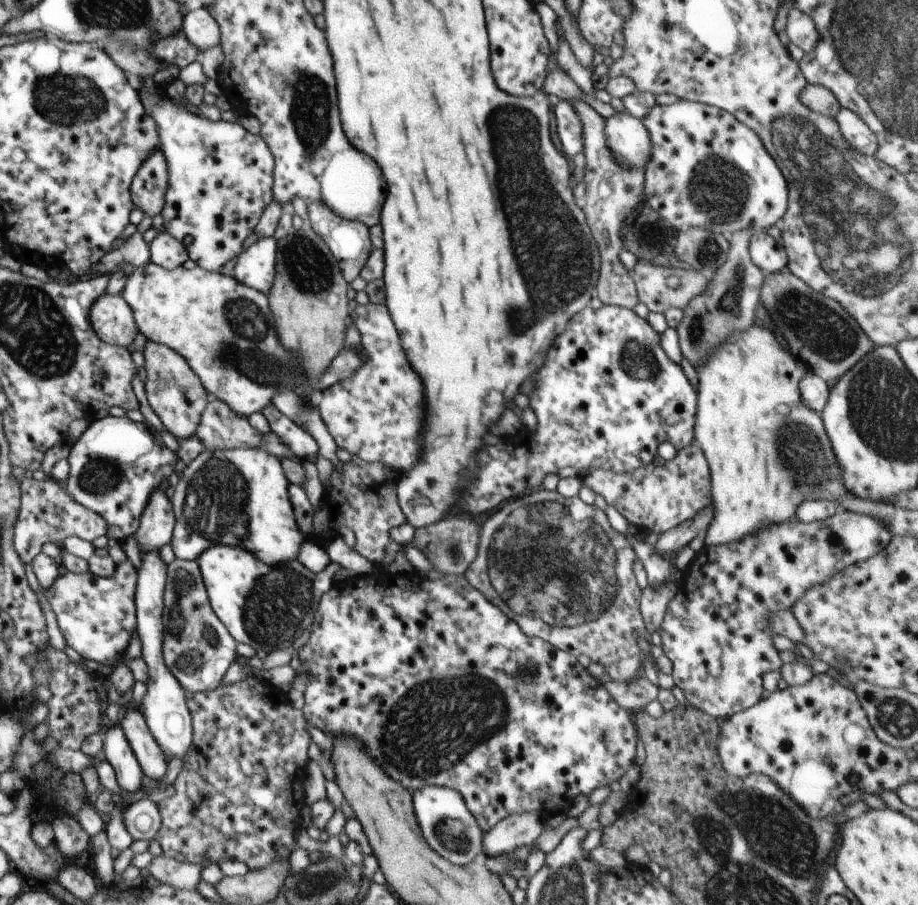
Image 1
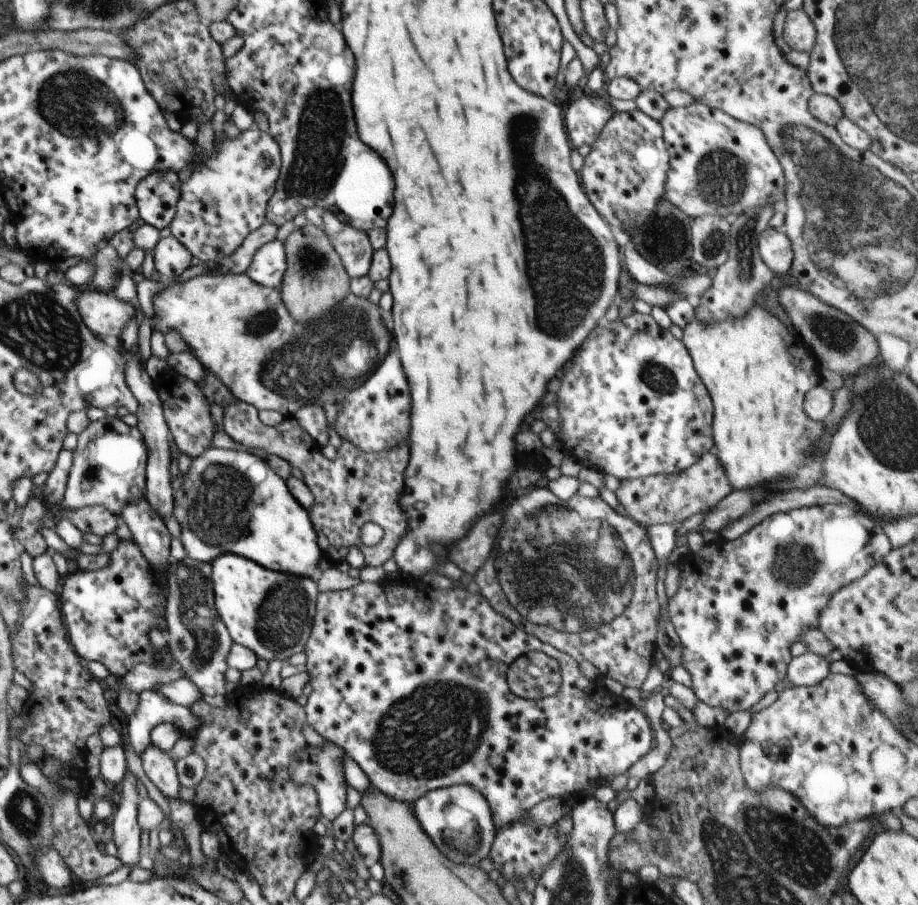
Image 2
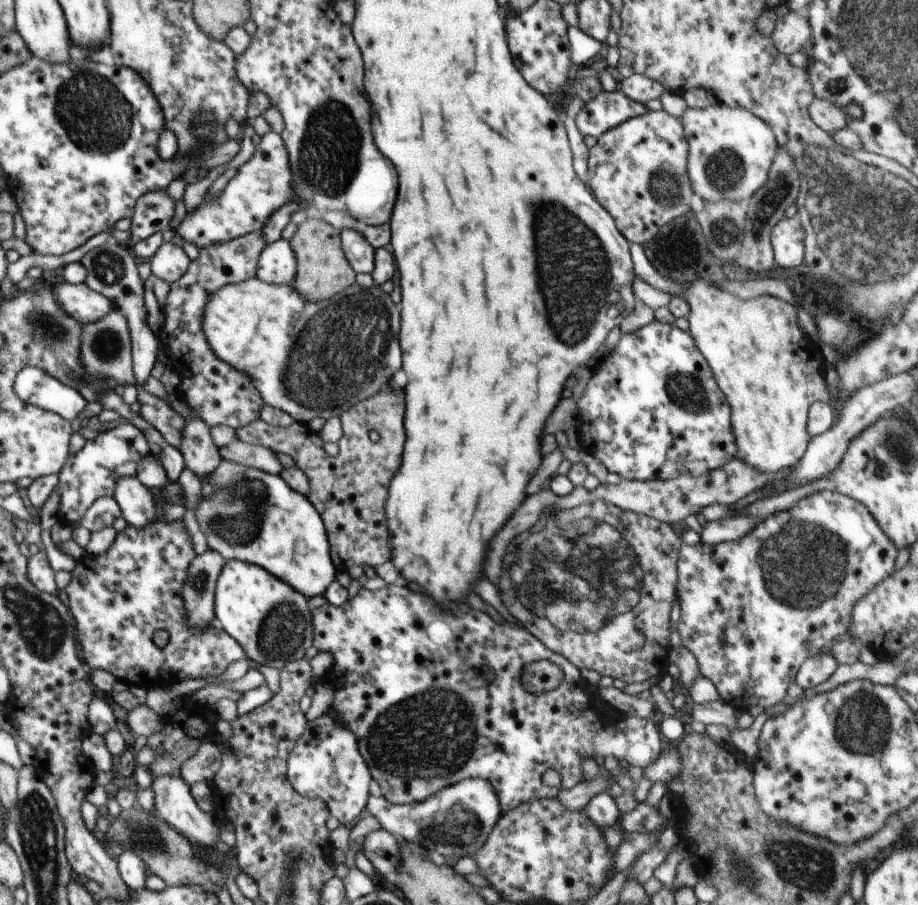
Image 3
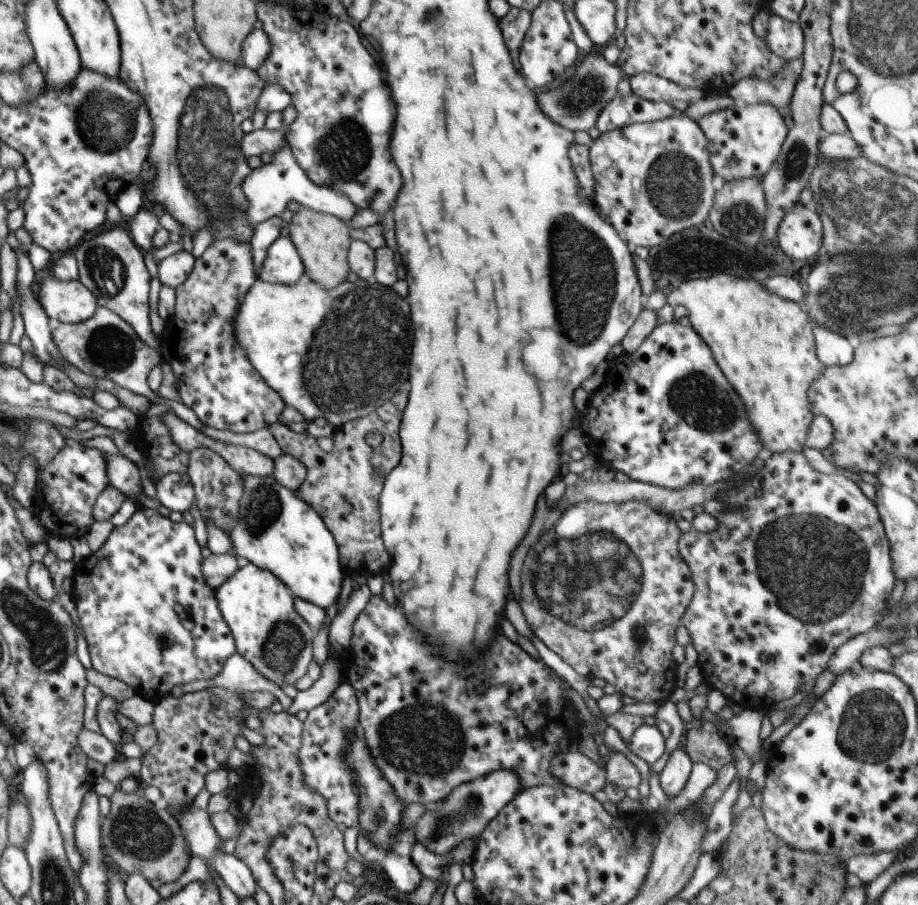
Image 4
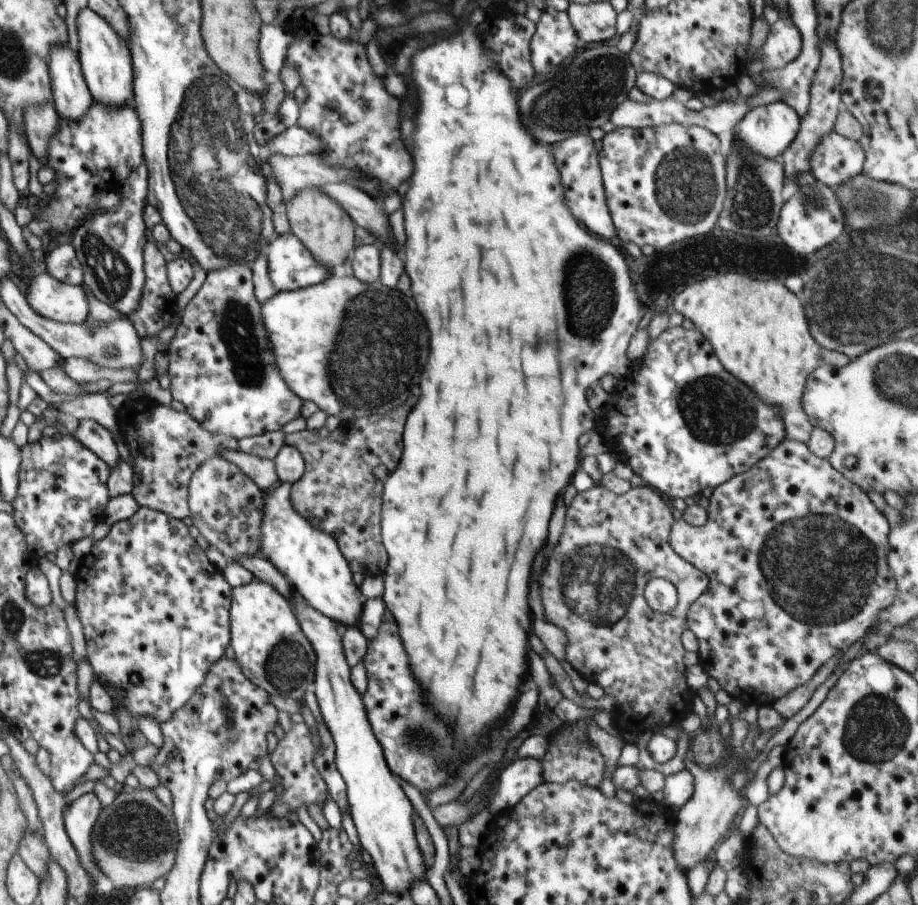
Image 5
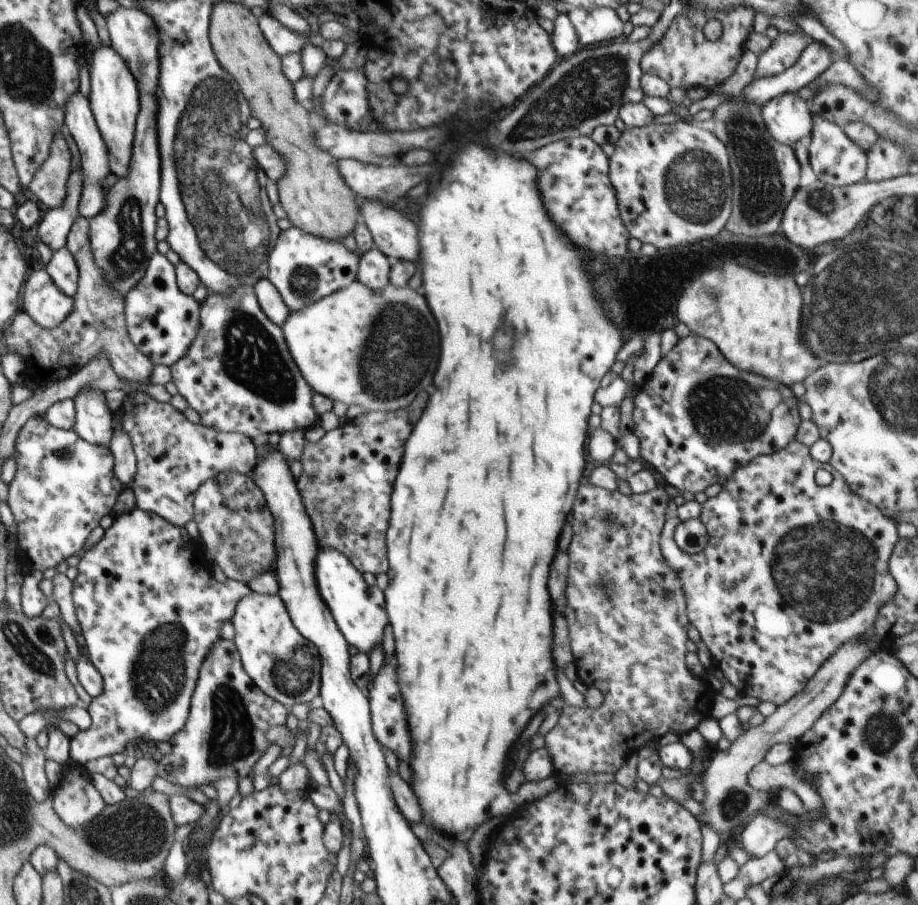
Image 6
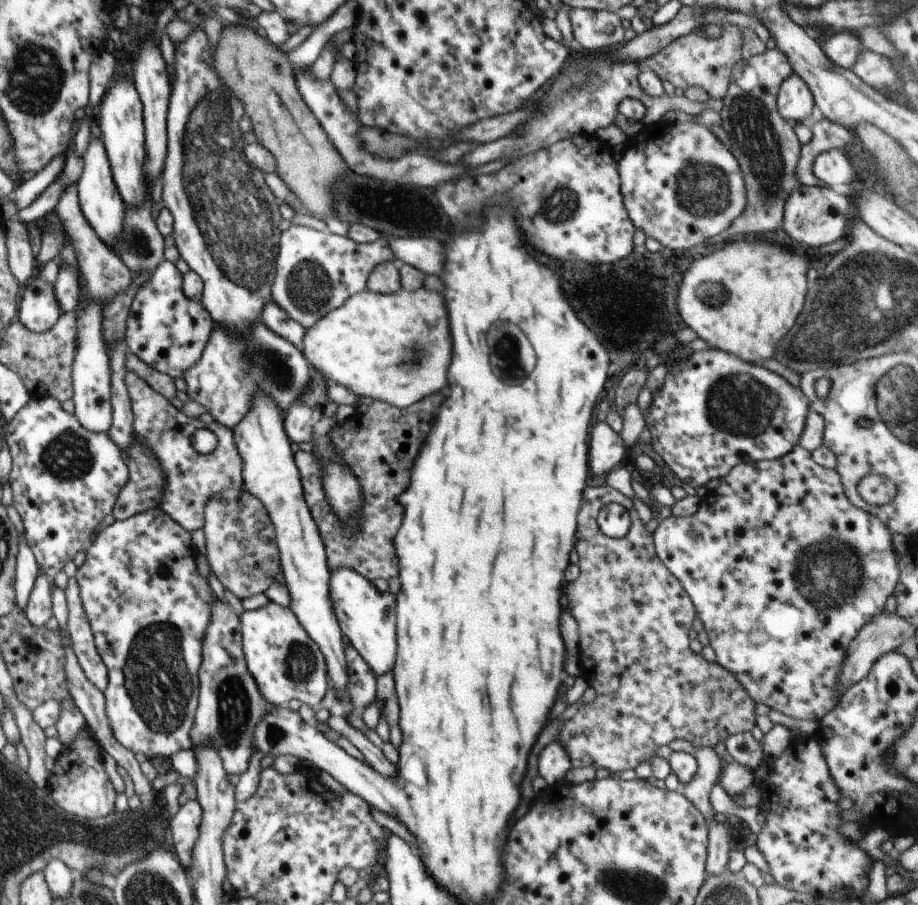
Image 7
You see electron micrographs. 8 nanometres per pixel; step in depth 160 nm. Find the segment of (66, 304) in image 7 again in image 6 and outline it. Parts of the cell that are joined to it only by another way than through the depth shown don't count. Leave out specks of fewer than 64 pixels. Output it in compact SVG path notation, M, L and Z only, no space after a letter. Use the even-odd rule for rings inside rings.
M66 247L53 252L45 271L66 296L73 298L77 291L79 268L74 256Z

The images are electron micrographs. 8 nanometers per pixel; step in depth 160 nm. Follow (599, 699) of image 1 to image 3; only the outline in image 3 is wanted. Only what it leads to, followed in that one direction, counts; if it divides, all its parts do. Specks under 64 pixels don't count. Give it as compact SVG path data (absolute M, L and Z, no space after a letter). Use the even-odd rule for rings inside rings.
M403 584L403 585L398 585L398 586L397 586L397 585L386 585L386 586L385 586L385 587L384 587L384 588L380 588L380 589L378 589L378 590L375 590L375 591L372 591L372 590L368 590L368 589L365 589L365 588L361 588L361 589L360 589L360 590L359 590L359 591L358 591L358 593L357 593L357 595L356 595L356 596L355 596L355 598L354 598L354 599L353 599L353 600L350 600L350 601L349 601L349 600L347 600L347 601L346 601L346 602L344 602L344 603L343 603L343 604L342 604L342 605L341 605L341 606L335 606L335 605L331 605L331 604L330 604L330 603L329 603L329 602L324 602L324 603L322 603L322 604L319 604L319 605L313 605L313 606L312 606L312 608L311 608L311 615L312 615L312 620L311 620L311 621L312 621L312 624L313 624L313 645L314 645L314 646L315 646L315 647L316 647L316 648L317 648L317 649L318 649L318 650L319 650L319 652L320 652L320 651L326 651L326 652L332 652L332 654L334 654L334 663L333 663L333 665L332 665L332 668L331 668L331 670L334 670L334 671L335 671L335 673L336 673L336 674L337 674L337 677L338 677L338 678L339 678L339 679L338 679L338 683L337 683L337 684L336 684L336 686L335 686L335 688L334 688L334 690L335 690L335 691L334 691L334 701L333 701L333 703L332 703L332 705L331 705L331 706L330 706L330 708L329 708L329 710L328 710L328 711L332 711L332 712L333 712L333 715L338 715L338 716L339 716L339 717L340 717L340 718L341 718L341 723L344 723L344 724L345 724L345 727L348 727L348 728L349 728L349 731L352 731L352 732L355 732L355 735L356 735L356 736L357 736L357 739L358 739L358 742L357 742L357 743L358 743L358 746L359 746L359 751L360 751L360 754L362 754L362 756L363 756L363 757L364 757L364 760L365 760L365 761L366 761L366 764L367 764L367 765L368 765L368 768L369 768L369 771L370 771L370 772L371 772L371 777L372 777L372 778L373 778L373 779L374 779L374 780L376 780L376 782L378 782L378 784L379 784L379 785L380 785L380 786L381 786L381 788L382 788L382 792L383 792L383 795L384 795L384 798L385 798L385 800L386 800L386 801L388 801L388 802L389 802L389 803L392 803L392 804L395 804L395 805L407 805L407 804L412 804L412 803L417 803L417 802L422 802L422 801L423 801L423 800L426 800L426 799L427 799L427 798L428 798L428 797L429 797L429 796L432 796L432 795L433 795L433 794L436 794L436 793L437 793L437 792L438 792L438 791L439 791L439 790L440 790L440 789L441 789L441 788L444 788L444 787L447 787L447 786L448 786L448 784L456 784L456 782L460 782L460 780L464 780L464 778L468 778L468 779L473 779L473 778L476 778L476 777L478 777L478 778L481 778L481 779L484 779L484 780L488 780L488 782L489 782L489 783L490 783L490 784L491 784L491 785L492 785L492 786L493 786L493 787L494 787L494 788L495 788L495 789L496 789L496 792L497 792L497 793L498 793L498 796L499 796L499 799L500 799L500 804L501 804L501 810L502 810L502 813L505 813L505 812L510 812L510 811L511 811L511 810L512 810L512 809L513 809L513 808L516 808L516 807L517 807L517 806L518 806L518 805L519 805L519 804L522 804L522 803L526 803L526 802L528 802L528 801L529 801L529 800L532 800L532 799L543 799L543 798L546 798L546 797L556 797L556 796L557 796L557 795L558 795L558 794L559 794L559 792L560 792L560 791L561 791L561 788L562 788L562 789L563 789L563 790L564 790L564 791L565 791L565 790L570 790L570 789L571 789L571 788L574 788L574 786L576 786L576 785L577 785L577 784L578 784L578 783L579 783L579 782L580 782L580 781L582 781L582 780L584 780L584 778L583 778L583 777L582 777L582 758L586 758L586 756L589 756L589 757L592 757L592 758L593 758L593 759L594 759L594 755L595 755L595 754L599 754L599 755L602 755L602 756L603 756L603 757L604 757L604 758L605 758L605 757L606 757L606 756L614 756L614 757L616 757L616 758L617 758L617 759L618 759L618 761L620 761L620 760L626 760L626 762L628 762L628 763L629 763L629 764L632 764L632 766L640 766L640 768L643 768L643 769L645 769L645 768L646 768L646 767L647 767L647 766L650 766L650 765L651 765L651 764L652 764L652 763L653 763L653 762L654 762L654 761L655 761L655 760L656 760L656 759L657 759L657 758L658 758L658 757L659 757L659 756L660 756L660 753L661 753L661 748L662 748L662 742L663 742L663 741L664 741L664 738L663 738L663 736L662 736L662 734L661 734L661 732L659 732L659 731L658 731L658 728L656 728L656 724L654 724L654 722L653 722L653 721L652 721L652 720L651 720L651 719L643 719L643 718L640 718L640 717L637 717L637 716L630 716L630 715L622 715L622 714L620 714L620 713L619 713L619 712L616 712L616 711L615 711L615 710L612 710L612 709L611 709L611 708L610 708L610 707L609 707L609 706L608 706L608 704L606 704L606 702L603 702L603 701L602 701L602 700L601 700L601 699L600 699L600 694L599 694L599 693L595 693L595 694L594 694L594 692L593 692L593 693L592 693L592 694L589 694L589 693L588 693L588 692L587 692L587 690L586 690L586 685L585 685L585 683L584 683L584 680L583 680L583 679L582 679L582 678L581 678L581 675L580 675L580 670L579 670L579 668L576 668L576 666L574 666L574 665L573 665L573 664L572 664L572 663L571 663L571 662L570 662L570 661L569 661L569 660L566 660L566 658L564 658L564 657L563 657L563 656L562 656L562 655L559 655L559 654L558 654L558 653L555 653L555 652L552 652L552 650L550 650L550 649L549 649L549 648L546 648L546 646L544 646L544 644L542 644L542 642L540 642L540 639L537 639L537 638L536 638L536 637L535 637L535 636L534 636L534 635L533 635L533 634L532 634L532 633L531 633L531 632L528 632L528 631L527 631L527 630L526 630L526 629L525 629L525 628L524 628L524 627L523 627L523 626L521 626L521 625L520 625L520 624L518 624L518 623L516 623L516 624L514 624L514 622L513 622L513 623L510 623L510 622L506 622L506 624L504 624L504 625L500 625L500 624L498 624L498 623L497 623L497 622L495 622L495 621L494 621L494 620L493 620L493 619L492 619L492 617L490 617L490 615L488 615L488 613L485 613L485 612L482 612L482 611L480 611L480 610L476 610L476 609L474 609L474 608L470 608L470 606L466 606L466 604L462 604L462 606L456 606L456 608L454 608L454 606L452 606L452 605L449 605L449 606L448 606L448 608L446 608L446 609L440 609L440 608L439 608L439 607L438 607L438 606L437 606L437 605L436 605L436 604L435 604L435 602L434 602L434 601L433 601L433 600L432 600L432 598L430 598L430 597L429 597L429 596L428 596L428 595L426 595L426 594L424 594L424 593L415 593L415 592L414 592L414 591L411 591L411 590L410 590L410 589L409 589L409 588L408 588L408 586L407 586L407 585L406 585L406 584ZM538 661L550 661L550 662L551 662L551 663L554 663L554 664L555 664L555 665L558 665L558 666L559 666L559 667L560 667L560 670L562 670L562 672L563 672L563 680L562 680L562 683L560 683L560 684L559 684L559 686L558 686L558 687L556 687L556 688L555 688L555 690L554 690L554 691L542 691L542 692L541 692L541 693L540 693L540 694L538 694L538 695L536 695L536 694L531 694L531 692L530 692L530 691L527 691L527 690L526 690L526 689L525 689L525 688L524 688L524 687L523 687L523 684L522 684L522 683L521 683L521 674L522 674L522 671L523 671L523 666L524 666L524 665L528 665L528 664L530 664L530 663L533 663L533 662L538 662ZM552 768L554 768L554 770L556 770L556 772L558 772L558 774L560 774L560 776L561 776L561 782L560 782L560 786L561 786L561 788L557 788L557 787L549 787L549 786L546 786L546 784L544 784L544 782L542 782L542 774L544 774L544 772L546 772L546 770L552 770Z

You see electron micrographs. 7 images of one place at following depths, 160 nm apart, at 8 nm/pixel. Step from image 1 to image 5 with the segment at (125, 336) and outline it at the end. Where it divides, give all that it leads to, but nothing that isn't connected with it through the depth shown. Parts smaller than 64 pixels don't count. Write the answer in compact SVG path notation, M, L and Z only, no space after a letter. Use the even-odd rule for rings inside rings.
M46 271L30 278L25 297L40 316L57 323L82 324L88 316L87 294L81 285L61 283Z

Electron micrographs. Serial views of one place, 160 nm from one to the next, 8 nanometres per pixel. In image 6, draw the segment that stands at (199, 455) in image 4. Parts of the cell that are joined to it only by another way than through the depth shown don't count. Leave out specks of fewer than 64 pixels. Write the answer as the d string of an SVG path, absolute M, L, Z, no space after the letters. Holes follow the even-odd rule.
M228 471L204 481L196 491L193 509L211 563L220 566L228 579L248 584L266 571L272 572L277 556L275 520L250 475Z

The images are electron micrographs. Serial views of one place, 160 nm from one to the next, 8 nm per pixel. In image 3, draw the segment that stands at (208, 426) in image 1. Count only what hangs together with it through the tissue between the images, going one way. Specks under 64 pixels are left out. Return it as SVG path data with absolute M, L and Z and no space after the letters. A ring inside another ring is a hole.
M395 387L384 388L376 396L355 403L348 411L340 416L343 435L339 441L340 452L332 457L324 451L323 441L318 432L314 432L305 423L295 421L291 426L279 427L276 424L263 422L257 419L237 432L237 439L252 445L261 445L275 453L290 456L297 468L300 468L309 480L307 499L320 513L325 524L328 540L331 546L331 557L336 573L347 572L350 566L365 566L375 569L387 560L391 560L389 547L389 532L385 517L385 502L388 485L396 472L400 469L403 460L403 447L406 441L404 431L404 392ZM378 430L380 440L374 444L369 440L369 432Z

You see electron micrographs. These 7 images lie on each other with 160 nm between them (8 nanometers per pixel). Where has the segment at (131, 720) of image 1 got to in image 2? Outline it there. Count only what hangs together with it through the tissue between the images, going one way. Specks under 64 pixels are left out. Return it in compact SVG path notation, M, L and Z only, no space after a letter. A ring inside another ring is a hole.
M154 744L142 752L142 767L149 780L158 787L158 790L168 798L179 798L181 784L178 780L175 761L168 756L168 752L160 750Z

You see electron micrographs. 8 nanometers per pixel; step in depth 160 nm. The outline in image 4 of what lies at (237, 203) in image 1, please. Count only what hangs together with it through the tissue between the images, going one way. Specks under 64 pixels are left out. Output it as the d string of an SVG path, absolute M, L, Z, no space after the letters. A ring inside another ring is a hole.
M288 146L276 150L272 154L270 163L263 164L254 170L251 169L250 174L244 178L241 189L244 198L248 200L248 210L246 210L248 220L246 222L252 228L256 228L258 224L269 223L274 217L280 217L290 202L296 202L304 208L334 216L346 224L358 212L358 208L348 200L348 196L344 196L344 192L336 192L334 188L326 185L314 184L306 176L306 172L298 166Z

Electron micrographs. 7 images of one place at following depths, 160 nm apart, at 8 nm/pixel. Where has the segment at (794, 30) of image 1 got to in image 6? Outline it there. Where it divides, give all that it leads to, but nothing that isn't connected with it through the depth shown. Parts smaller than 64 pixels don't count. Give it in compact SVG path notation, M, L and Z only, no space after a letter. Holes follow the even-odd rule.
M780 33L771 45L757 56L754 80L773 77L788 70L798 60L807 44L807 37Z

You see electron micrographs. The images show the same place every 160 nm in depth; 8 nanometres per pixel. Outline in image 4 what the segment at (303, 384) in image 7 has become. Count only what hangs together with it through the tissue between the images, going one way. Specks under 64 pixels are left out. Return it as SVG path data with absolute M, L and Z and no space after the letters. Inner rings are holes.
M216 238L204 251L200 258L195 259L194 268L185 282L176 290L176 310L172 317L175 332L161 341L162 360L169 364L178 380L182 403L196 413L202 425L217 430L232 430L237 434L256 432L267 429L270 424L278 423L280 410L284 410L284 400L268 387L262 376L253 368L244 352L236 344L236 336L232 334L232 320L236 318L236 310L244 300L246 292L256 282L257 275L252 258L251 245L234 238Z

